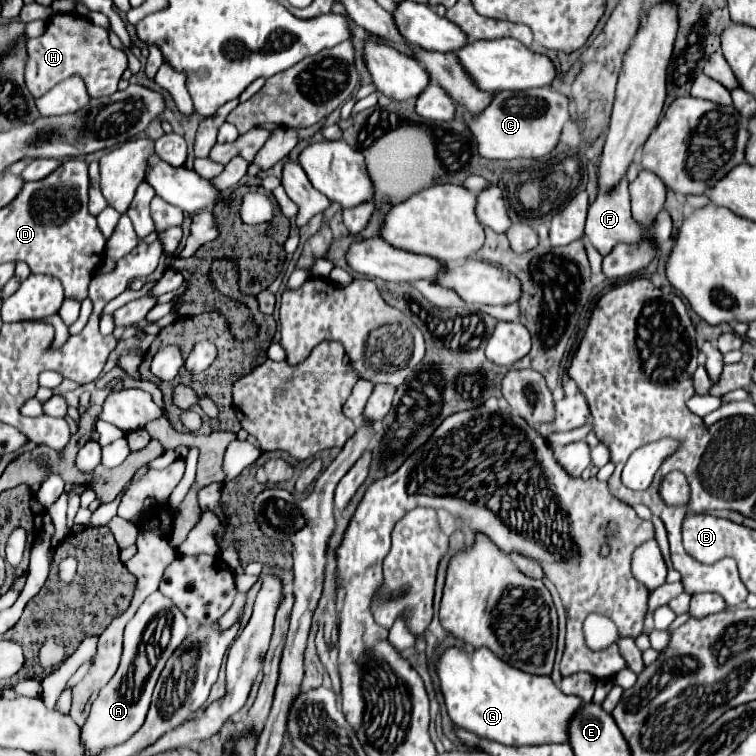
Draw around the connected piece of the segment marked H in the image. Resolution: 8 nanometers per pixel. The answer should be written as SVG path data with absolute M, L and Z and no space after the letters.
M55 13L47 23L45 33L37 39L29 39L27 53L29 61L25 71L25 83L33 97L45 95L71 73L81 73L81 77L85 77L89 95L113 95L117 91L119 75L127 69L127 55L121 49L109 45L107 31L91 23L87 17L73 13Z

